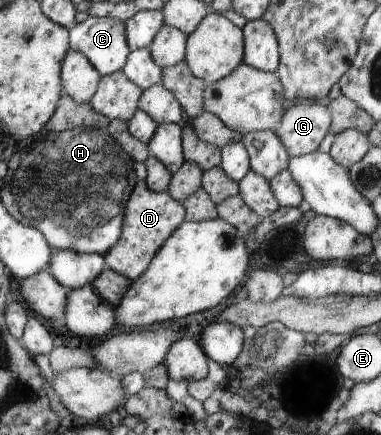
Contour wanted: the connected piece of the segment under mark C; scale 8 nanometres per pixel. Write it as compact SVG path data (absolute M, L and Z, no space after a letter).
M88 16L70 30L70 49L89 59L102 76L121 70L132 53L125 22Z

